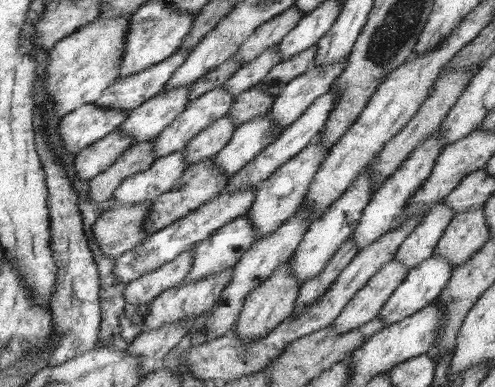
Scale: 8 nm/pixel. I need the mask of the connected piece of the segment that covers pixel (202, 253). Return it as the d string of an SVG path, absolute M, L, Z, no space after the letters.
M248 213L219 228L210 238L193 248L192 270L186 283L234 267L255 240L255 228Z

